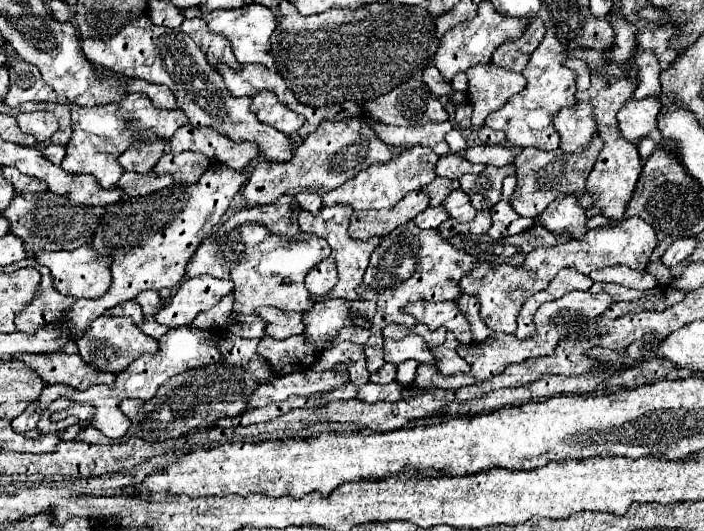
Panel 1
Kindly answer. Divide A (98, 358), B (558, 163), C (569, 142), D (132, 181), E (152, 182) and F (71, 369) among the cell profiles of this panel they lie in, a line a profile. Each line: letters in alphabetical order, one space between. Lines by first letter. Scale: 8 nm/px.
A
B
C
D E
F

